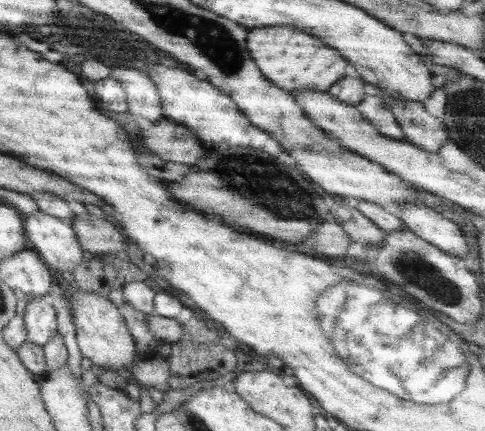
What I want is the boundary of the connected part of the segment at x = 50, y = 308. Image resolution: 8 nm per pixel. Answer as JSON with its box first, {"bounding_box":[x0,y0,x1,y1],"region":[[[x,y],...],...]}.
{"bounding_box":[23,296,57,346],"region":[[[47,296],[32,300],[26,308],[23,322],[27,330],[27,341],[38,346],[46,346],[57,332],[56,310],[52,299]]]}

